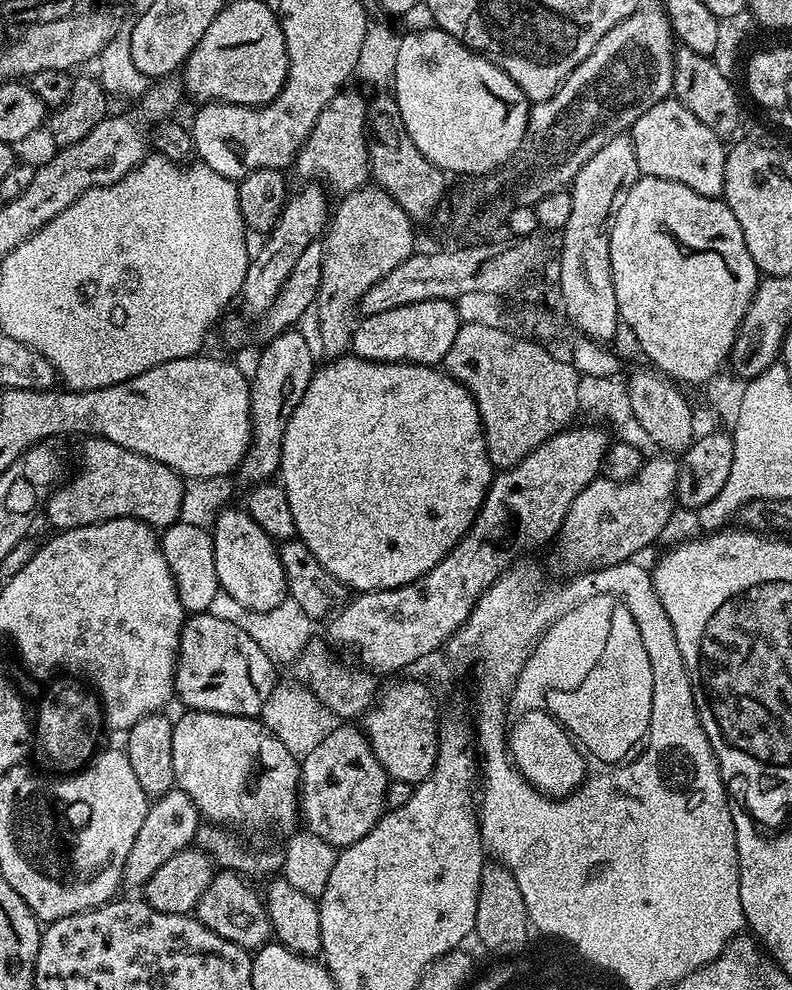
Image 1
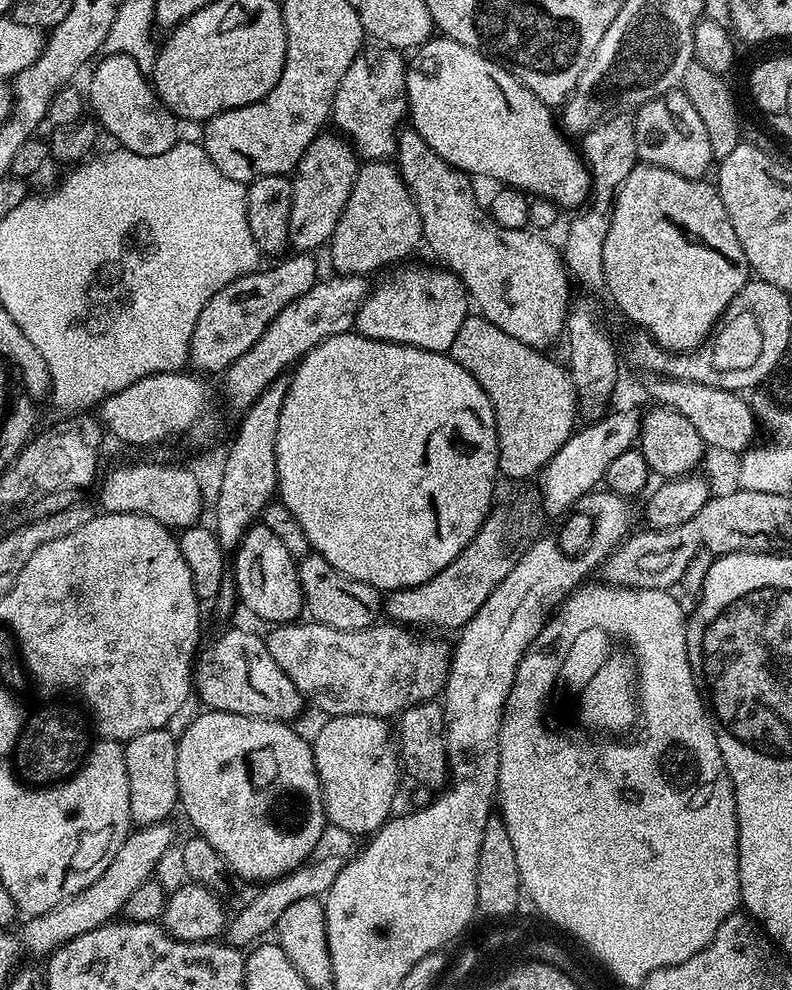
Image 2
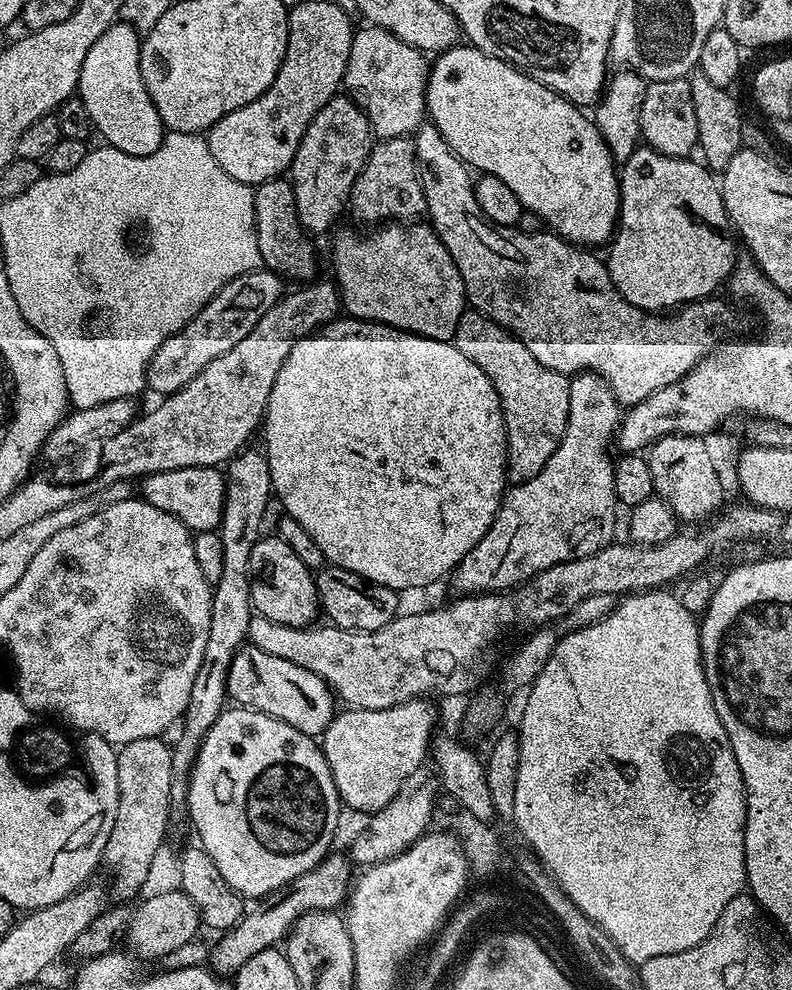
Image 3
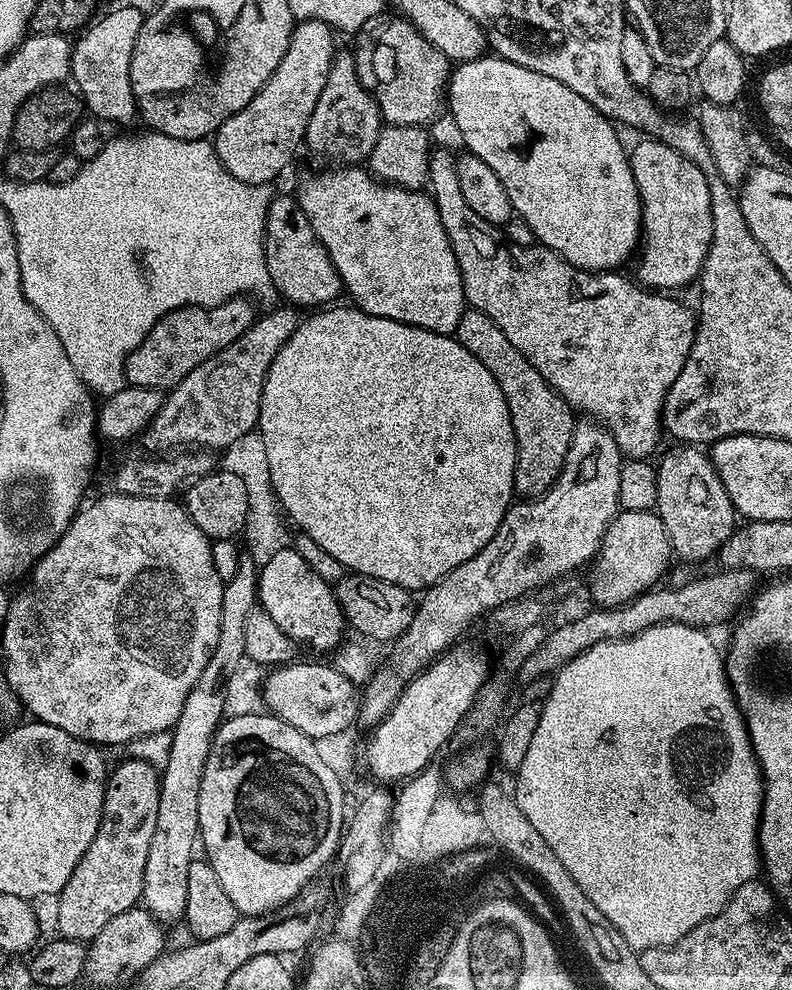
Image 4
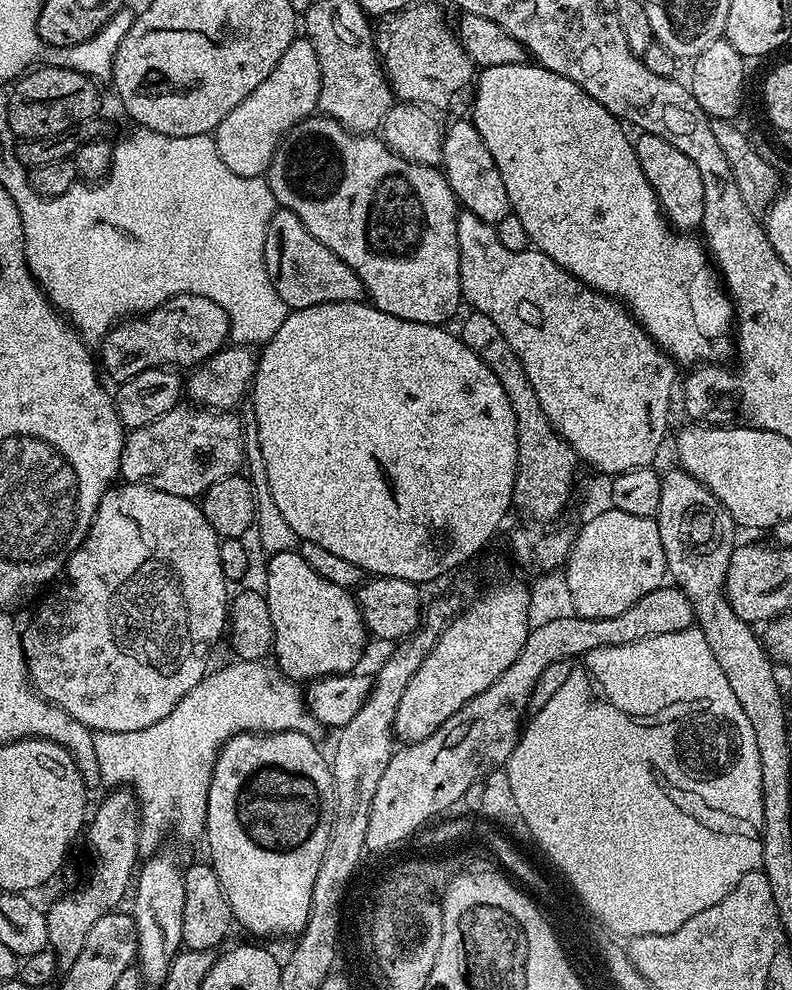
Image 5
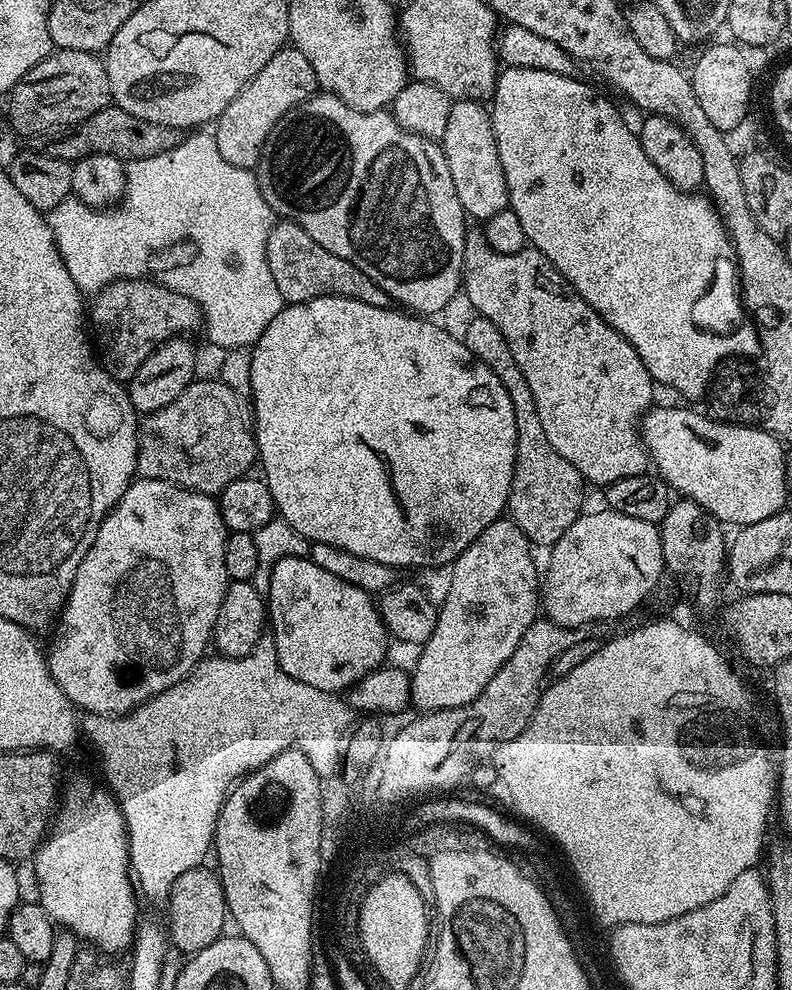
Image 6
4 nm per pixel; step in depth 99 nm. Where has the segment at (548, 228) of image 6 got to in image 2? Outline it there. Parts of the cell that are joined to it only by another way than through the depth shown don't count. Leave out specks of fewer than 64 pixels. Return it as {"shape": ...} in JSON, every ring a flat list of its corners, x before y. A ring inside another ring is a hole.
{"shape":[[447,38,427,40,411,56,406,64,410,124,422,134,426,146,430,146,438,158,453,164,469,177,489,176,492,180,500,180,496,182,501,185,518,188,533,197,544,196,564,210,579,209,589,199,592,177,583,155,568,145,569,137,558,127,553,109,543,104,503,64]]}

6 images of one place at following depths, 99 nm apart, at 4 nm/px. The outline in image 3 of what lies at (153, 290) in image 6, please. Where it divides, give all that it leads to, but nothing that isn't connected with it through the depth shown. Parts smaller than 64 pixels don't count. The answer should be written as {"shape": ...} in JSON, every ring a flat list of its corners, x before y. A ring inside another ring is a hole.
{"shape":[[257,270,234,278,178,334,166,338,148,367,147,387,167,397,186,386,204,367,220,355,232,350,250,334,255,324,282,297,281,277,275,272]]}

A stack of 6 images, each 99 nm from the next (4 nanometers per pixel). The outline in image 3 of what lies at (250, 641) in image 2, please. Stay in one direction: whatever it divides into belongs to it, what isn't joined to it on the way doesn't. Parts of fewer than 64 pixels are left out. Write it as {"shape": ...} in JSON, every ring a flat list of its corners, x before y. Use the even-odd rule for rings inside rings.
{"shape":[[246,644,236,652,227,678,228,696,241,707,278,718,313,738,323,735,336,713,335,693,312,671]]}

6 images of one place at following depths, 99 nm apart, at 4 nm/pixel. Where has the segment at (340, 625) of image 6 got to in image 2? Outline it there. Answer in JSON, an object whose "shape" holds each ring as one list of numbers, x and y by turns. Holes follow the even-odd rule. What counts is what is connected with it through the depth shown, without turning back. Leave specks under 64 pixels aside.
{"shape":[[263,522,253,524,252,529,240,539,240,547,234,553,236,572,234,583,241,605,245,604,260,620,269,620,269,625,279,626,297,619,296,616,305,611,302,586,299,584,299,570,297,557,292,556,283,546,281,539,269,530]]}

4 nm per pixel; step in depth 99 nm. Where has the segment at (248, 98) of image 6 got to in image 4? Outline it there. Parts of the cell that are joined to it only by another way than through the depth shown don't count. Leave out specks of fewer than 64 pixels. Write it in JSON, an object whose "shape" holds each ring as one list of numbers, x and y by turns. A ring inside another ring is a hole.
{"shape":[[299,21,293,27,290,46,286,46,286,54,282,54,282,62,278,62,278,70,270,74,262,90,258,90,258,94,250,98,246,107,238,110,238,114,226,118,226,122,222,122,222,126,216,129,214,133,216,157,235,178,250,184,271,185,272,179,291,162,292,155,299,150,300,144,302,148,308,135,310,114,314,114,314,106,318,106,322,86,326,86,332,59,336,57,338,51,338,45,332,34,334,34,334,28,326,21]]}

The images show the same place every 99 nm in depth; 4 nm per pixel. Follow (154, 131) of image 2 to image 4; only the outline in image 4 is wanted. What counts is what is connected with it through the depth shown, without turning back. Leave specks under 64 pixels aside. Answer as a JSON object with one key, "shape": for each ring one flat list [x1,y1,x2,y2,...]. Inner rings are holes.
{"shape":[[120,4,120,7,106,13,102,18,97,17,73,43,71,54,70,78,80,93,81,99,95,119,110,124,110,122,128,122,137,115,136,96,130,86,130,58,133,56,134,42,144,24,145,13,138,8]]}

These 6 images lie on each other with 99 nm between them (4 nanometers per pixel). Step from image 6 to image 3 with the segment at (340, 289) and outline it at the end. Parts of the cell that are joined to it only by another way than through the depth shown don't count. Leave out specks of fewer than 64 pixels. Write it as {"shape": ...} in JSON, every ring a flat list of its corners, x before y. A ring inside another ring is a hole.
{"shape":[[291,179,268,180,264,184,255,185,254,189,254,218,256,219,258,247,261,250,263,267,267,271,275,272,285,281,311,281,316,276,314,275,316,248,312,245,313,237,304,231,302,222,296,213,296,199]]}

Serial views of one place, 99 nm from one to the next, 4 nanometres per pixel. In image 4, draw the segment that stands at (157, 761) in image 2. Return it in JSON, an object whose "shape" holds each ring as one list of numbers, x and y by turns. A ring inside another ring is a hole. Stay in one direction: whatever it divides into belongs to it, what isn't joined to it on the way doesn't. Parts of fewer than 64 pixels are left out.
{"shape":[[124,758,116,769,107,773,104,781,104,805,98,834,86,846,86,854,70,882,55,897,56,928,65,940,90,942,117,914,137,907,144,894,146,857,154,838,154,822,158,822,160,772,157,765,143,758]]}

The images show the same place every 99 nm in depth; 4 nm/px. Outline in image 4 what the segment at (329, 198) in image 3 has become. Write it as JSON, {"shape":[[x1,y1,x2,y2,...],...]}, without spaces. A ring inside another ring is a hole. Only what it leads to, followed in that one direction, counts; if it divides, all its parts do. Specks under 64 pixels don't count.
{"shape":[[337,51,336,57,332,59,330,74,326,78,326,86,322,86,318,106,314,106,314,114,310,114,307,147,312,147,318,155,332,160,328,162,356,166,367,161,374,150,374,142,378,142,381,127,380,107,376,105,372,94,360,84,353,53]]}

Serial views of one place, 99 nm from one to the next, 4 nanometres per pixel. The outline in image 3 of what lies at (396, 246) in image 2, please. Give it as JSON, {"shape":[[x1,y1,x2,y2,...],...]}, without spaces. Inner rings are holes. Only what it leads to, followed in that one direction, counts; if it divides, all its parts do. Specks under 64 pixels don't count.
{"shape":[[399,136,373,143,362,174,352,187,350,212,356,220,368,226,385,222,412,222,426,212,424,187,420,181,420,167,416,161,416,142,412,136]]}

